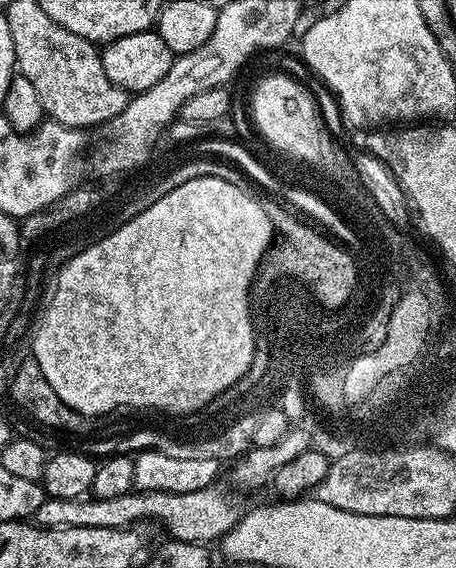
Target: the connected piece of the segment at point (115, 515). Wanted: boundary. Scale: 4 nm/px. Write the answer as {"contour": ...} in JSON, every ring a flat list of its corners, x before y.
{"contour":[[216,485,206,487,199,492,151,492,137,490,123,496,111,496,111,500,86,496,59,500,46,497,35,516,38,526,48,526,51,530,59,530,62,526,71,528,126,528,136,527,136,522,158,522,169,533,168,537,175,541,186,541,189,544,204,546,217,544,224,534,231,532,241,519,243,505,236,498,238,495,224,494]]}

